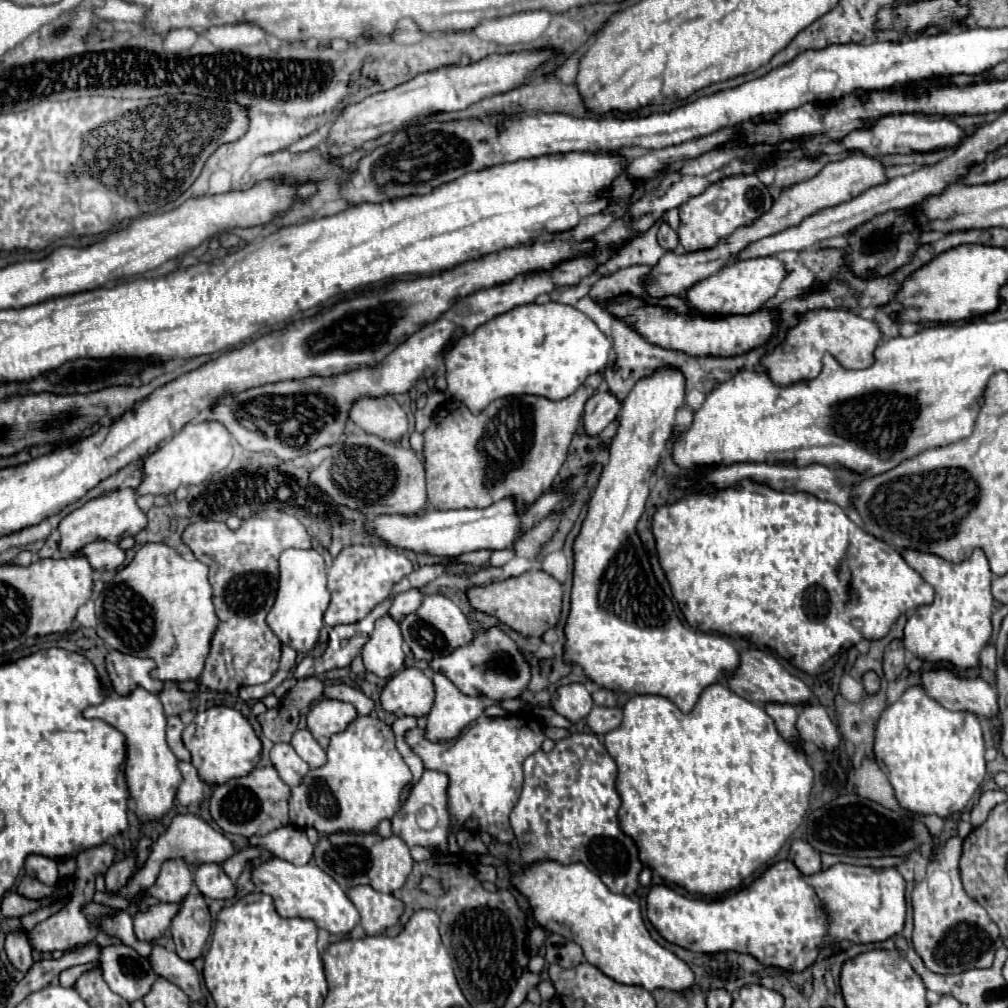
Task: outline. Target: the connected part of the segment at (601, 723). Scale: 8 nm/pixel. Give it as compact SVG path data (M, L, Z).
M593 706L593 710L589 712L587 716L587 726L595 732L595 734L607 734L609 730L617 728L621 724L621 708L613 706L613 708L607 708L607 706Z

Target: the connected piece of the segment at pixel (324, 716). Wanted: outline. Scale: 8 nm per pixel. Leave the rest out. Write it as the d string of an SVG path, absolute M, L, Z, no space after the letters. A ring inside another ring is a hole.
M321 698L321 702L317 702L307 714L307 728L319 742L319 746L327 748L329 738L343 732L355 716L357 710L353 708L353 704Z

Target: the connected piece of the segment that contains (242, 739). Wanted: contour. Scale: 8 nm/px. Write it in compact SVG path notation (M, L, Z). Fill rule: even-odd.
M213 706L199 712L183 730L183 744L191 752L191 764L197 768L201 780L209 786L227 784L237 776L247 776L259 762L261 740L253 732L247 718L235 708Z

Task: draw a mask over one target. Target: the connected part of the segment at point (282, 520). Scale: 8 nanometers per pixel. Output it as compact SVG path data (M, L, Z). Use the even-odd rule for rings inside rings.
M265 508L243 518L237 530L231 530L225 522L195 522L185 528L183 544L211 568L209 580L219 622L205 670L195 682L177 682L177 688L195 692L203 684L211 692L237 692L241 686L269 682L281 658L281 640L265 622L277 592L277 558L287 548L311 548L309 532L295 516Z

